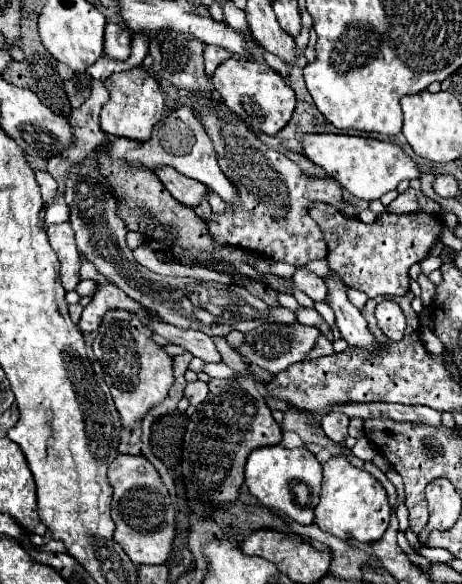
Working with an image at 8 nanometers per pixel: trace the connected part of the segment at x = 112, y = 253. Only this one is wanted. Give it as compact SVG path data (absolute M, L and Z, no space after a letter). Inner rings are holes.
M70 175L66 181L66 205L70 207L70 223L76 233L78 251L100 271L110 283L116 283L126 295L156 311L166 323L184 329L198 329L210 337L228 335L238 329L252 331L264 323L294 323L296 315L284 307L268 307L260 297L248 293L240 285L222 285L192 277L164 277L136 263L132 249L126 245L126 223L118 215L118 197L108 183L100 183L86 175Z

